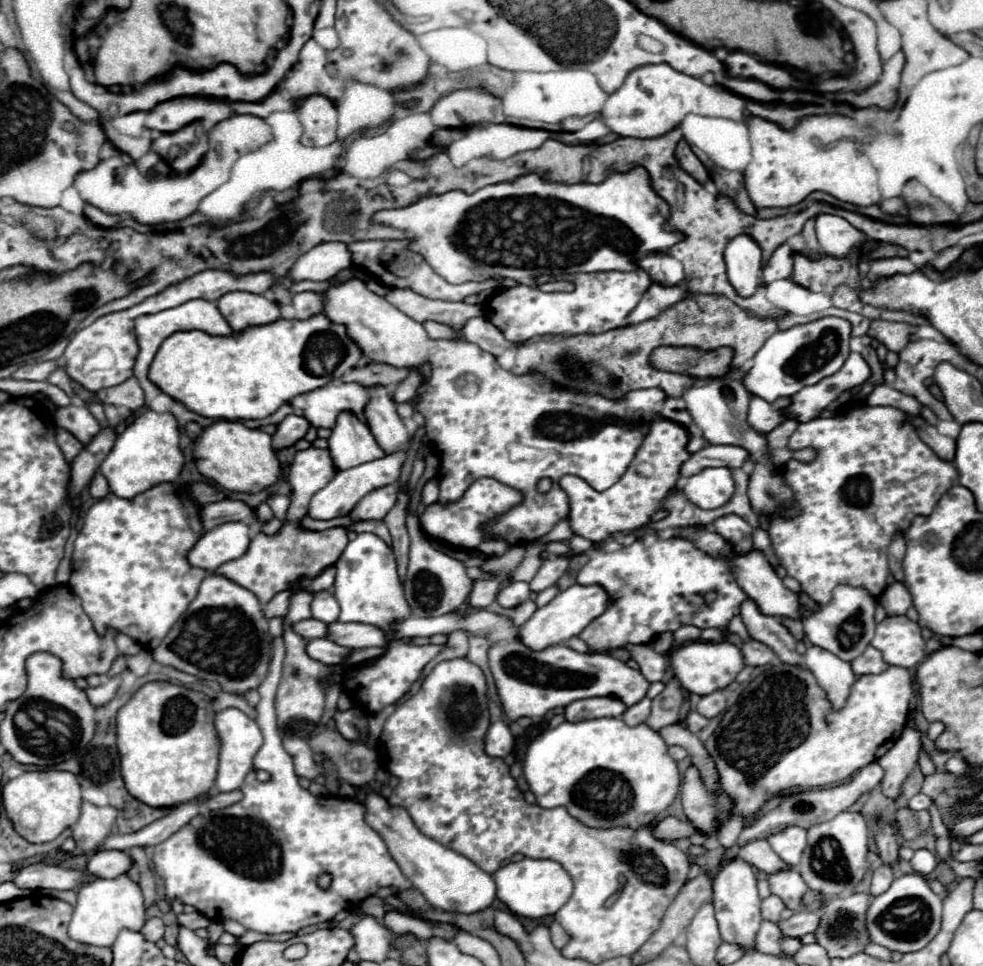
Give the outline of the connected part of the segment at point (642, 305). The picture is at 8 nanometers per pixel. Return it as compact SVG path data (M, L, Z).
M653 281L651 289L647 289L647 293L643 295L643 301L639 301L639 305L627 315L627 323L635 325L635 323L641 323L641 321L655 317L659 311L681 301L685 297L685 293L687 291L683 291L681 287L675 287L675 285L667 287L663 283Z

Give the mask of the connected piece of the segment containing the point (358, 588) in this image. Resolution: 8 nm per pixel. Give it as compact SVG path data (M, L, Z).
M359 533L357 539L349 541L339 561L335 563L335 599L341 607L339 621L371 623L387 629L395 619L411 615L411 609L403 597L403 585L397 575L395 557L391 547L373 533Z

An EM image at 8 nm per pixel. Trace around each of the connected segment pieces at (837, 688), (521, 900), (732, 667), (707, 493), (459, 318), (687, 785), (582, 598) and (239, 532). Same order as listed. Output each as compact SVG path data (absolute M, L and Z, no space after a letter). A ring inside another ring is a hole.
M811 645L803 655L803 665L813 671L819 685L827 691L827 697L833 703L833 707L835 709L843 707L851 691L851 685L855 683L855 673L851 669L851 663L835 657L833 653L827 653L827 649Z
M521 859L517 863L509 863L493 873L497 883L497 897L509 907L511 913L519 917L539 919L545 915L555 915L571 897L573 881L569 873L551 859Z
M693 641L693 643L685 643L681 647L669 649L665 653L665 657L669 659L675 677L679 679L681 687L685 687L689 693L697 693L697 695L709 695L713 691L725 689L731 681L735 681L737 673L745 667L741 649L733 643L705 643L705 641Z
M709 467L685 479L685 497L701 509L717 509L733 495L733 479L727 467Z
M389 289L385 299L403 311L413 321L425 323L425 321L437 321L453 327L455 331L463 329L465 323L471 317L479 317L479 305L467 305L467 303L451 303L451 301L439 301L423 297L411 289Z
M689 767L683 783L681 783L681 801L683 801L683 811L693 825L707 833L719 825L717 819L717 809L715 809L715 795L707 791L707 787L701 783L699 771L695 767Z
M575 583L569 589L561 591L551 603L537 609L535 615L521 627L519 639L535 651L557 645L557 643L565 643L567 639L579 635L593 619L603 615L609 605L611 605L611 597L601 585L579 585L579 583Z
M223 523L203 533L187 559L193 567L215 571L219 565L241 557L249 549L249 533L251 529L245 523Z

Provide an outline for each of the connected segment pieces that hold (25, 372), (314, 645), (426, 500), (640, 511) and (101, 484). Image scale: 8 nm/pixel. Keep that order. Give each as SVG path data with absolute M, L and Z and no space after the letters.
M57 359L33 363L33 365L23 365L13 373L13 377L15 379L29 379L29 381L45 381L57 367L59 367Z
M311 639L307 643L309 657L327 663L327 665L339 665L345 661L345 657L351 653L351 649L343 649L341 645L333 643L331 639Z
M431 479L431 481L427 481L427 485L423 487L423 505L427 507L427 505L437 503L437 497L439 497L439 485L437 485L435 479Z
M655 419L651 423L651 429L647 437L643 439L635 459L631 461L625 475L611 485L605 491L595 491L587 481L575 475L565 475L559 485L569 497L571 513L569 513L569 525L575 535L581 535L593 543L599 543L611 533L621 531L635 531L639 527L645 527L653 521L659 521L667 515L667 511L661 507L663 499L669 497L681 477L679 469L681 465L691 457L687 451L689 433L683 425L671 421L671 419Z
M95 473L95 475L93 475L91 485L89 485L89 493L91 493L91 497L95 497L95 499L103 499L103 497L109 493L107 479L105 479L101 473Z

